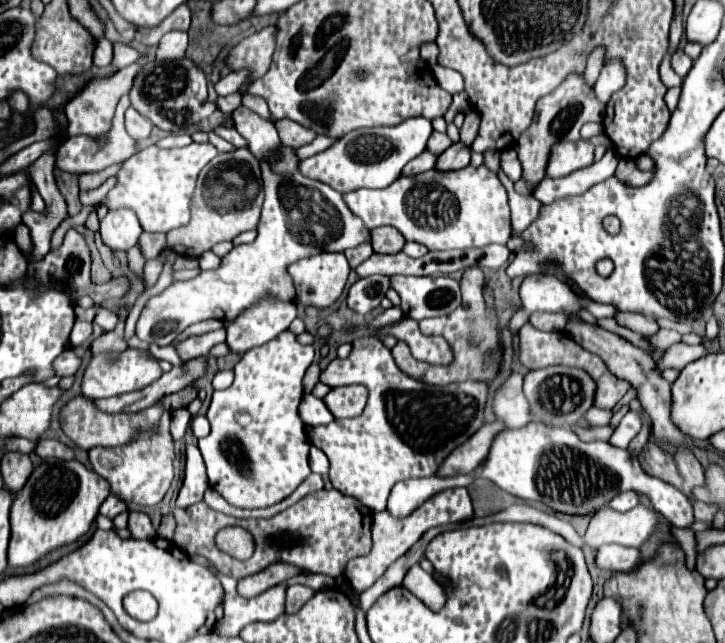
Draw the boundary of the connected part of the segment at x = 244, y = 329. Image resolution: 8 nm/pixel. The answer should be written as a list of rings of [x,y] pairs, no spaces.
[[[261,300],[255,308],[251,308],[251,312],[235,318],[227,328],[227,346],[233,354],[243,356],[251,348],[277,338],[295,318],[297,310],[293,302],[281,304],[279,300]]]

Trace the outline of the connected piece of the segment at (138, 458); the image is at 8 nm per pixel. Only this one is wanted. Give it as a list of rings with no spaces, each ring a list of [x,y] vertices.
[[[163,410],[159,424],[161,424],[159,434],[143,434],[139,436],[139,442],[131,442],[127,446],[117,446],[117,448],[97,446],[89,450],[89,462],[93,470],[111,484],[111,494],[121,498],[123,502],[135,502],[139,506],[155,506],[163,500],[165,492],[171,486],[175,448],[173,448],[173,436],[169,432],[171,424],[169,410]]]

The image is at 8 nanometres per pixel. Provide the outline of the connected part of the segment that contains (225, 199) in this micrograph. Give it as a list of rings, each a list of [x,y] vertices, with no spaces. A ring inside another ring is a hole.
[[[247,148],[219,154],[199,174],[191,204],[191,222],[183,228],[167,232],[167,246],[181,256],[199,258],[203,252],[211,250],[217,242],[233,240],[241,232],[253,230],[259,222],[261,204],[263,204],[263,182],[259,172],[259,160]]]

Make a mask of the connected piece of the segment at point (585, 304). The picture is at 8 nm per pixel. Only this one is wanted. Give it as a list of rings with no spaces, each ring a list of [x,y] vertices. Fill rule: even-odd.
[[[527,276],[521,284],[521,302],[523,302],[523,308],[513,316],[509,328],[513,332],[517,332],[525,322],[529,322],[529,316],[533,312],[555,312],[555,314],[569,314],[569,316],[577,316],[581,310],[587,310],[591,312],[595,318],[615,318],[617,316],[617,308],[613,304],[601,304],[601,302],[595,302],[595,300],[589,300],[589,298],[583,298],[579,294],[573,292],[573,288],[555,278],[555,276]]]

